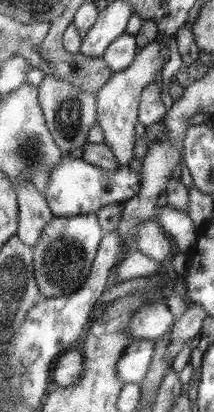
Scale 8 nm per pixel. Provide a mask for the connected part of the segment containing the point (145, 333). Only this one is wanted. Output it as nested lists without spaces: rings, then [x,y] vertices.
[[[162,302],[153,305],[144,305],[130,322],[127,334],[131,336],[130,342],[138,338],[156,340],[165,335],[173,328],[174,316],[170,313],[170,308]]]

